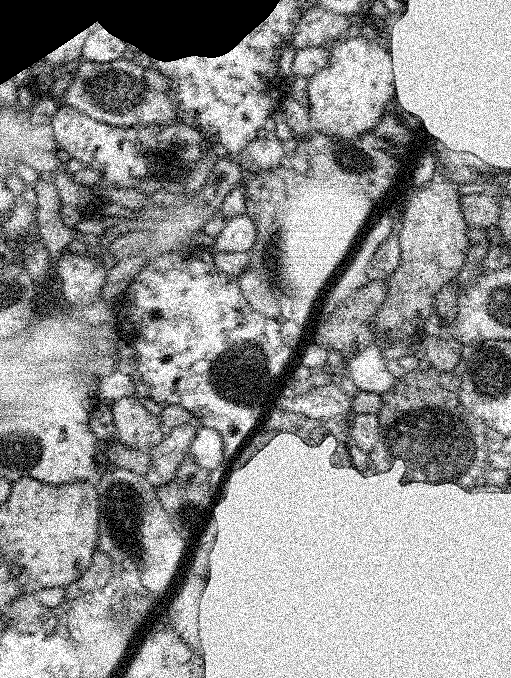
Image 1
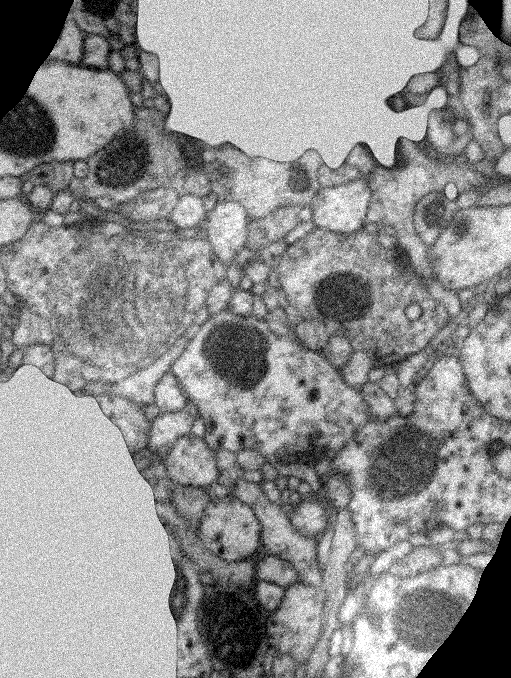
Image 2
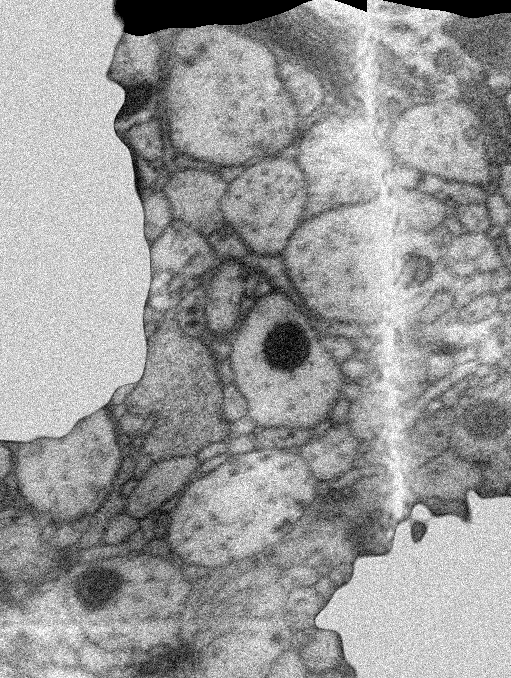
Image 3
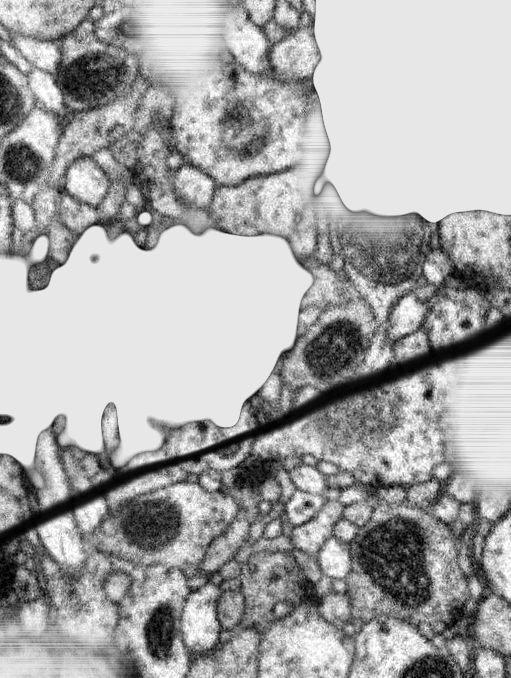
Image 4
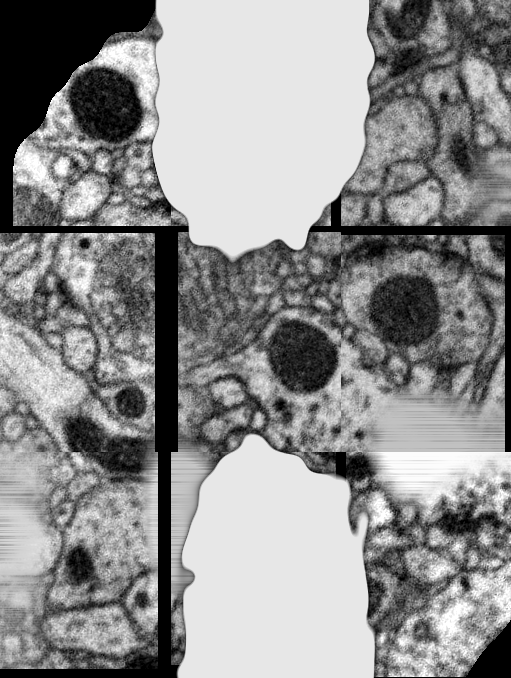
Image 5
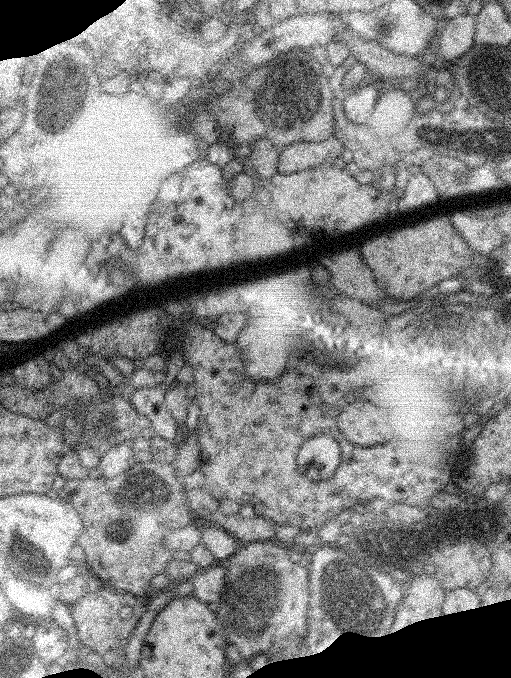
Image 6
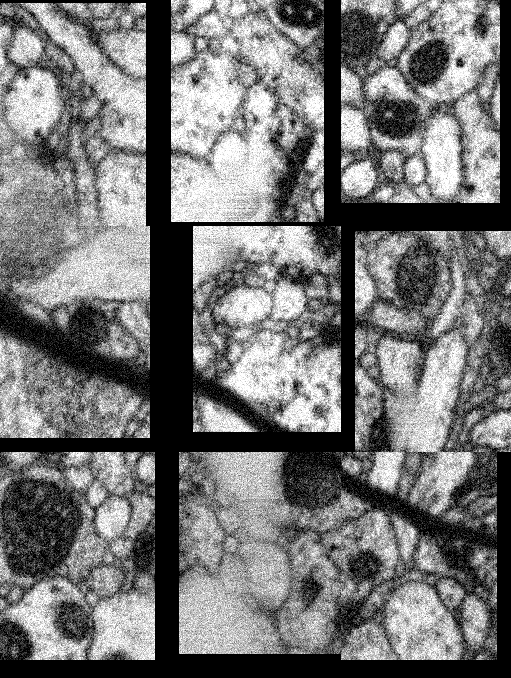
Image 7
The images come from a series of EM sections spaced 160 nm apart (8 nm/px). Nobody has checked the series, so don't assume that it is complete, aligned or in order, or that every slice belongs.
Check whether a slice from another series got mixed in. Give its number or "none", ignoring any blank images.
3

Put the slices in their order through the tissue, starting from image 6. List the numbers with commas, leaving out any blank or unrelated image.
6, 4, 7, 1, 5, 2

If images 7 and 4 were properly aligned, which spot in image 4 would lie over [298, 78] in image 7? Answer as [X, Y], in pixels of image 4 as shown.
[130, 95]

